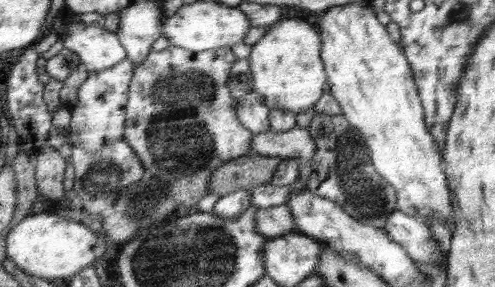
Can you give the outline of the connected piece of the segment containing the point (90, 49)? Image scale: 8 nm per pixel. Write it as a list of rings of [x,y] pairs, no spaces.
[[[80,20],[62,21],[61,34],[67,35],[61,45],[77,53],[87,71],[103,71],[127,58],[118,35],[98,23],[86,25]]]

